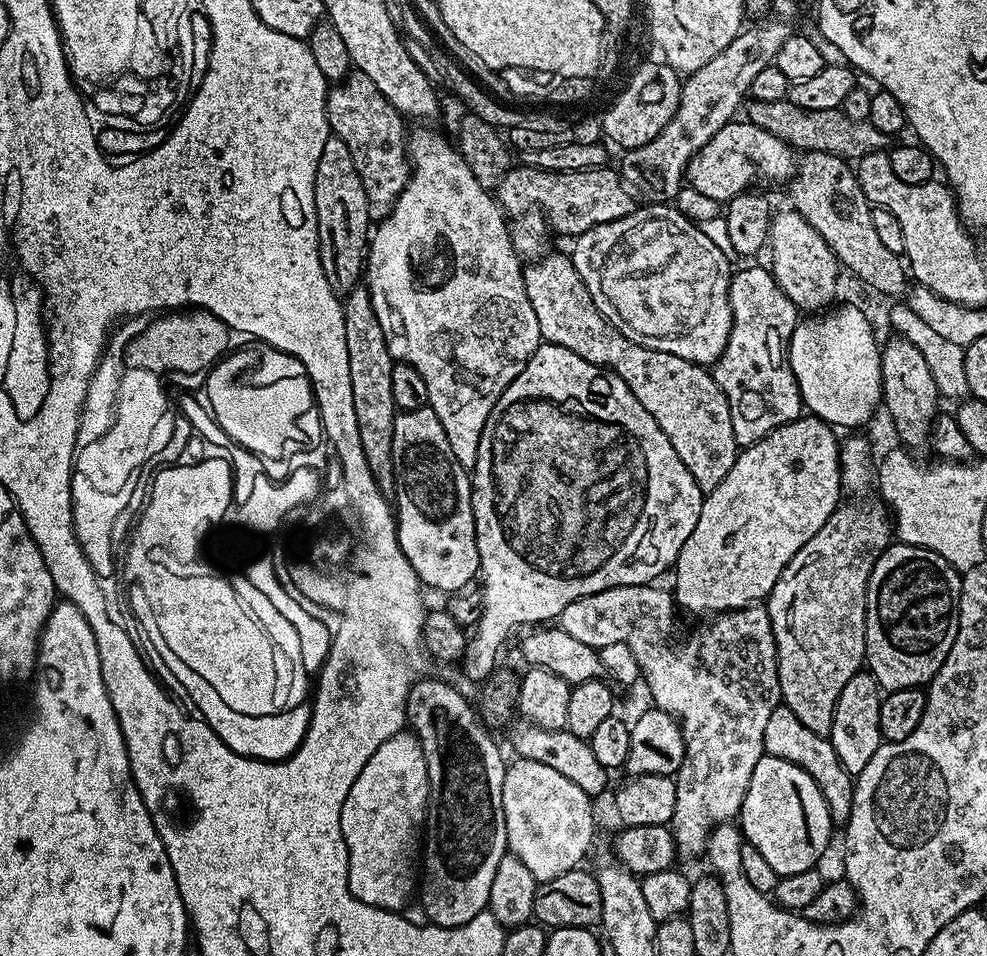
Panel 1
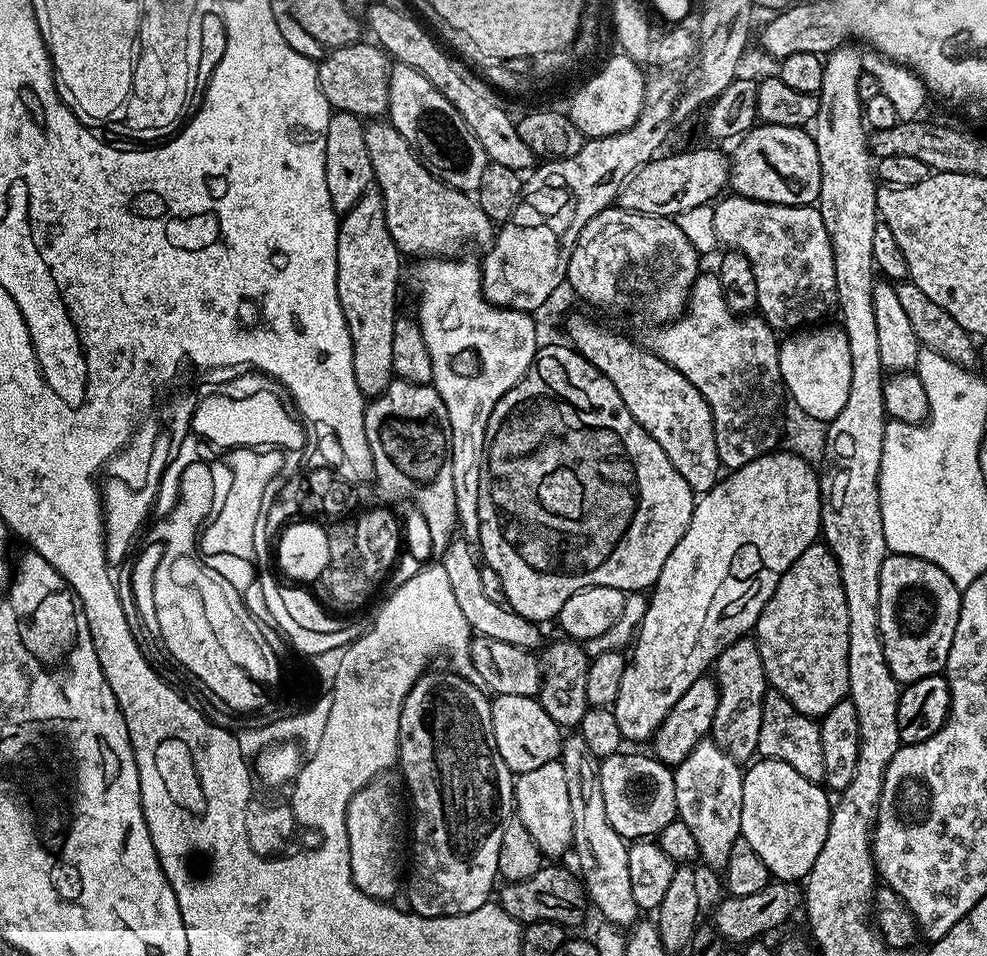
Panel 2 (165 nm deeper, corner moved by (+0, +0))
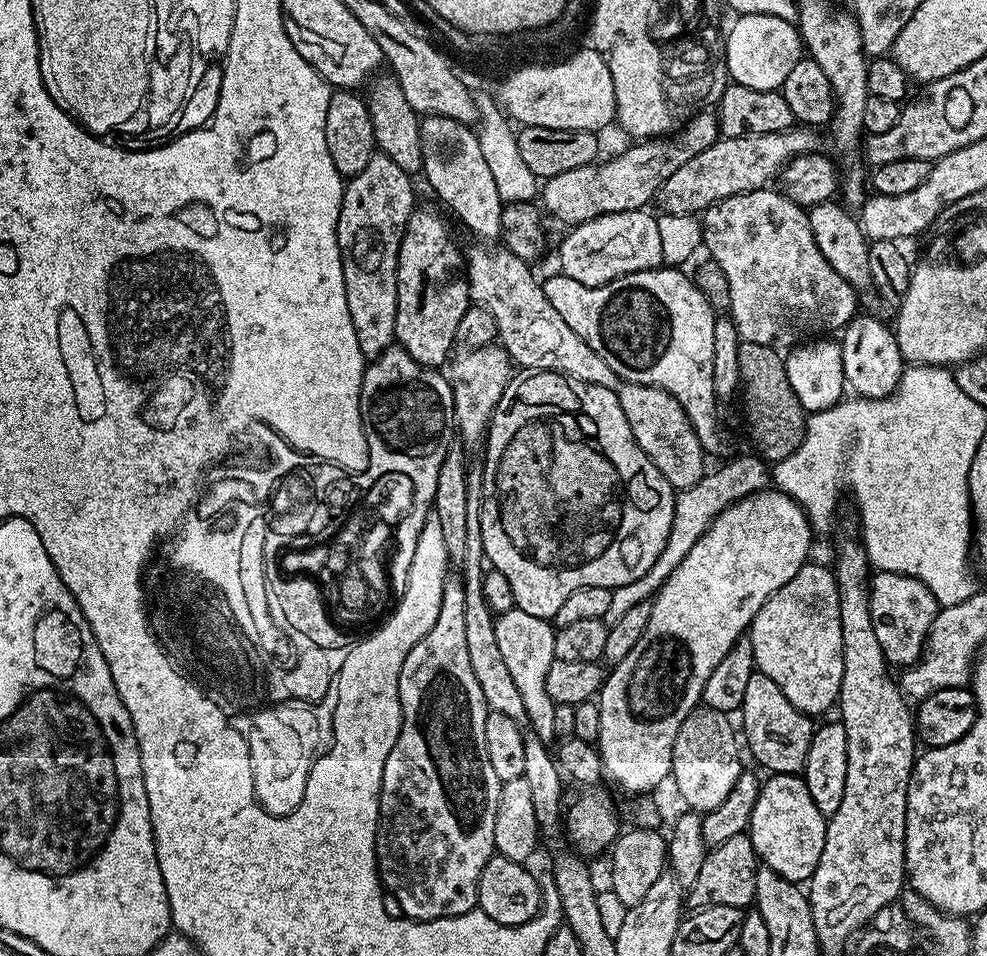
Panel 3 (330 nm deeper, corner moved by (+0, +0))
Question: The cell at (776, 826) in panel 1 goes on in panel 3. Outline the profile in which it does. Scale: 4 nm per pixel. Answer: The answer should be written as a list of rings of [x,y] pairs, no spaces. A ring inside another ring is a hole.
[[[772,774],[761,783],[757,801],[754,802],[753,813],[750,814],[746,835],[751,838],[759,863],[765,868],[782,874],[782,878],[797,882],[811,881],[814,870],[818,866],[818,858],[822,858],[822,846],[826,842],[828,821],[820,813],[814,798],[810,798],[810,790],[806,786],[803,775]]]

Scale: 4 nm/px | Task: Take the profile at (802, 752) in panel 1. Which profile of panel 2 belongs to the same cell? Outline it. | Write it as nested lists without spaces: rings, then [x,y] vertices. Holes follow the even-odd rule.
[[[769,690],[762,702],[762,726],[758,730],[757,753],[766,760],[781,760],[794,766],[802,778],[818,785],[824,783],[822,770],[822,734],[813,717],[802,714],[781,692]]]

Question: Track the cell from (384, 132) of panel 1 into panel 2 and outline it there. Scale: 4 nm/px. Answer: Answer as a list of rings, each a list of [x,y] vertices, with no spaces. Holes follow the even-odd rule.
[[[387,119],[365,123],[364,134],[372,178],[382,194],[386,226],[401,254],[415,258],[456,258],[471,244],[484,250],[493,243],[494,225],[479,202],[438,179]]]

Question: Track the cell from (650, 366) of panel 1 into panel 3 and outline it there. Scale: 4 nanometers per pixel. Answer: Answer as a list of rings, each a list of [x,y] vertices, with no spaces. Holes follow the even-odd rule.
[[[626,383],[619,385],[618,395],[622,414],[626,414],[626,422],[630,422],[630,430],[638,446],[642,446],[650,462],[658,466],[662,478],[666,478],[666,482],[670,482],[674,490],[690,488],[697,484],[706,473],[706,453],[698,442],[698,434],[694,434],[694,426],[686,410],[682,410],[678,398],[661,388]]]

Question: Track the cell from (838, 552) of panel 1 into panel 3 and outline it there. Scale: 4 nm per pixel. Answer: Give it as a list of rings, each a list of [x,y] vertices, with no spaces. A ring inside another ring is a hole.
[[[805,562],[802,570],[798,570],[798,574],[794,574],[794,578],[790,578],[790,582],[786,582],[786,586],[782,586],[782,590],[774,593],[762,606],[762,610],[758,610],[758,614],[752,619],[750,639],[756,668],[762,674],[766,674],[766,678],[778,682],[778,690],[782,690],[782,694],[786,694],[786,698],[790,698],[790,702],[797,710],[805,712],[810,717],[819,718],[831,704],[833,707],[840,698],[840,687],[842,686],[842,622],[840,621],[840,587],[836,585],[835,571],[831,567],[823,568],[820,564],[812,563]]]

